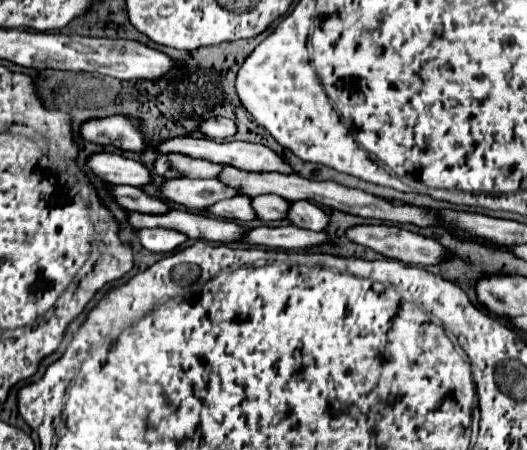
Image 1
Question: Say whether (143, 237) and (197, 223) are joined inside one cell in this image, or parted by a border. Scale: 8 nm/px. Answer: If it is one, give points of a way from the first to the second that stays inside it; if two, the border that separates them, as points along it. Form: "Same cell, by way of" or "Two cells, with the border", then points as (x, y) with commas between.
Two cells, with the border (136, 229), (157, 227), (167, 228), (170, 230), (177, 230), (178, 232), (182, 232), (182, 234), (185, 234), (187, 236), (187, 239)

